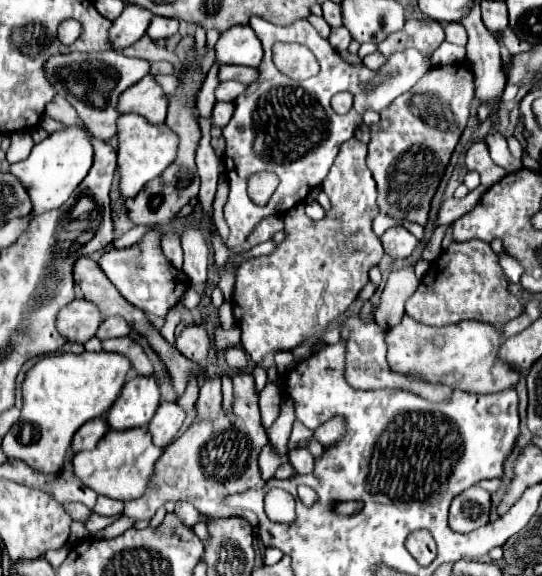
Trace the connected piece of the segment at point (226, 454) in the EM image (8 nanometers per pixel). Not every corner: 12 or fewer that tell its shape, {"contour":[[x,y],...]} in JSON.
{"contour":[[233,374],[235,422],[195,422],[155,462],[123,514],[165,502],[231,516],[263,488],[267,444],[253,378]]}

